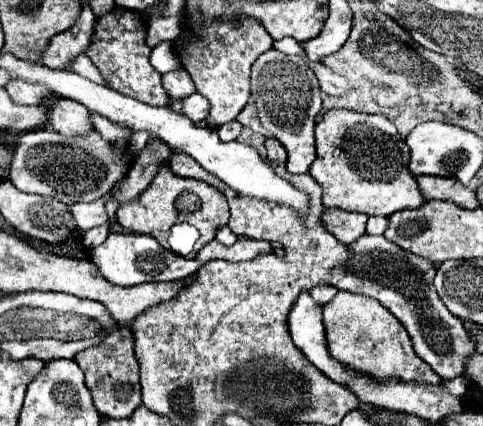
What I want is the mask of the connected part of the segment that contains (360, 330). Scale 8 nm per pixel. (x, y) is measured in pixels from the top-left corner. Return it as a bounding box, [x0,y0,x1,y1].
[324,290,442,384]

